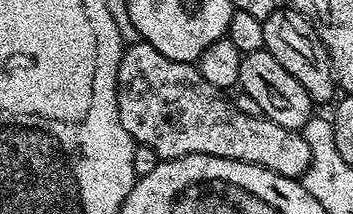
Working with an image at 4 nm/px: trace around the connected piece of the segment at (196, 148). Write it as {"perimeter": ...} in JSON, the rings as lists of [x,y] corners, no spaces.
{"perimeter":[[[145,41],[128,45],[123,51],[123,59],[119,65],[117,104],[121,124],[125,124],[125,132],[129,132],[131,139],[138,145],[153,148],[160,160],[190,154],[208,154],[264,166],[286,178],[302,179],[311,163],[309,144],[305,144],[303,137],[294,130],[281,128],[281,124],[273,124],[265,117],[246,115],[227,97],[224,91],[213,88],[213,84],[209,84],[209,80],[201,76],[198,65],[169,60],[169,56],[163,56],[161,52],[157,52],[157,48]]]}

